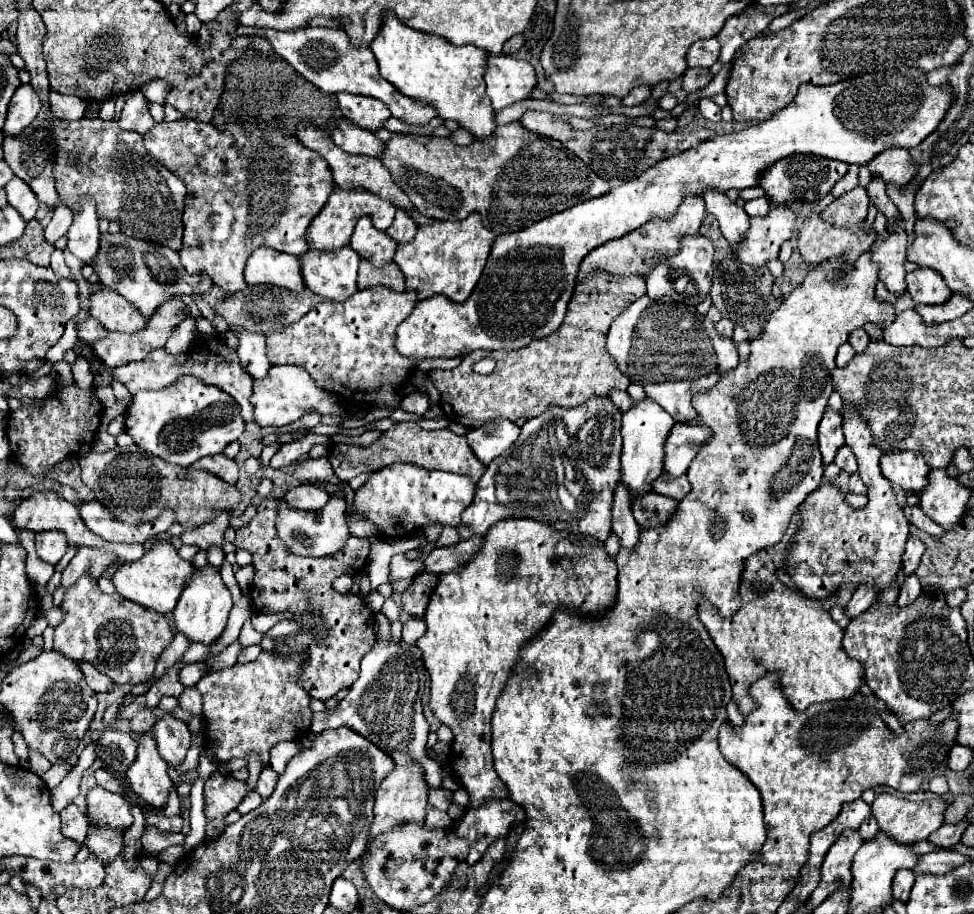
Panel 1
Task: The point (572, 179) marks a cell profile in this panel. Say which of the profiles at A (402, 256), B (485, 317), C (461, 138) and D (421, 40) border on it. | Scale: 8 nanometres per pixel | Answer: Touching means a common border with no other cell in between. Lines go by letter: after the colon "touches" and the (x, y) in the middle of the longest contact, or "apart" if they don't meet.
A: touches (466, 217)
B: touches (554, 213)
C: touches (458, 145)
D: touches (488, 139)

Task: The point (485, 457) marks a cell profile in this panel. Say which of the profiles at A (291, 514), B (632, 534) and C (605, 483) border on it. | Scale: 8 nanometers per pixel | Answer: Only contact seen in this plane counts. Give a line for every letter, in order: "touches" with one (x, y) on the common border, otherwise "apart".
A: apart
B: apart
C: touches (506, 449)

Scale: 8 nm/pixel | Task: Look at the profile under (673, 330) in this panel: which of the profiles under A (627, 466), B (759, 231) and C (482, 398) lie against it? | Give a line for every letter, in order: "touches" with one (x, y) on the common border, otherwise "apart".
A: touches (662, 408)
B: apart
C: touches (606, 339)

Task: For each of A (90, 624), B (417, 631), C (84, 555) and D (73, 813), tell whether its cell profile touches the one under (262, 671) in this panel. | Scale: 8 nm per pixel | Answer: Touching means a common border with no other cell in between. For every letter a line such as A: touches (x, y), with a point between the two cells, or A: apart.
A: apart
B: apart
C: apart
D: apart

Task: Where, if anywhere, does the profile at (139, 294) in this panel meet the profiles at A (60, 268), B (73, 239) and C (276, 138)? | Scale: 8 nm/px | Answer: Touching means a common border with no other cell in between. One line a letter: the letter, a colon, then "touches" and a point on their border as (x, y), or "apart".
A: apart
B: touches (98, 250)
C: touches (193, 273)

